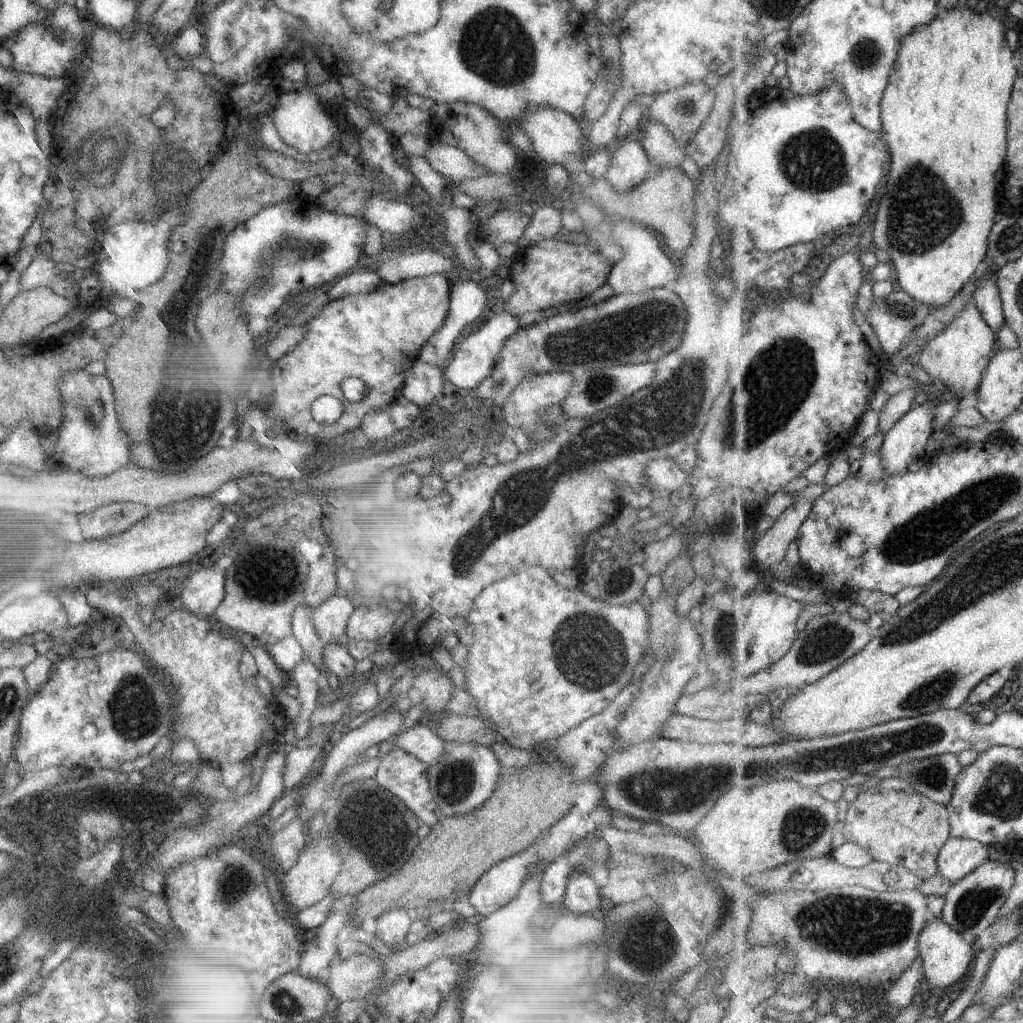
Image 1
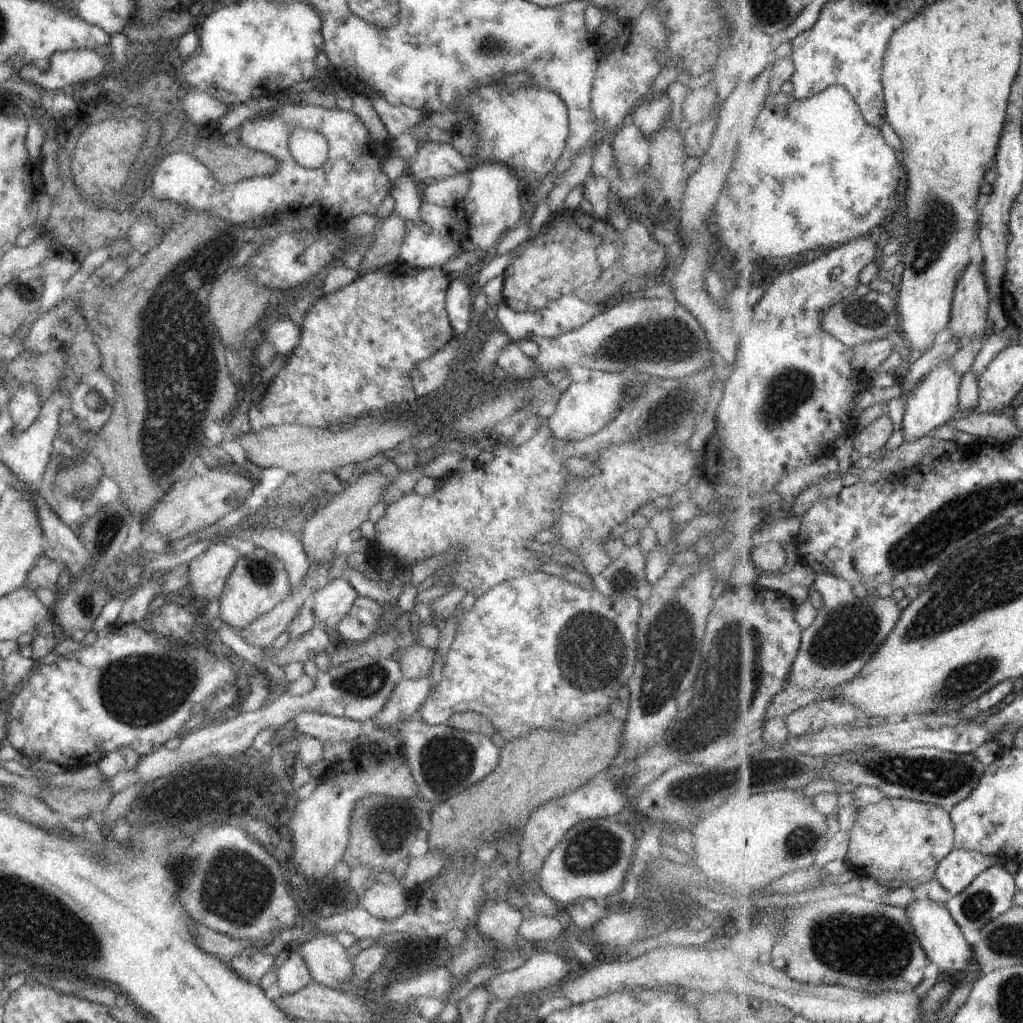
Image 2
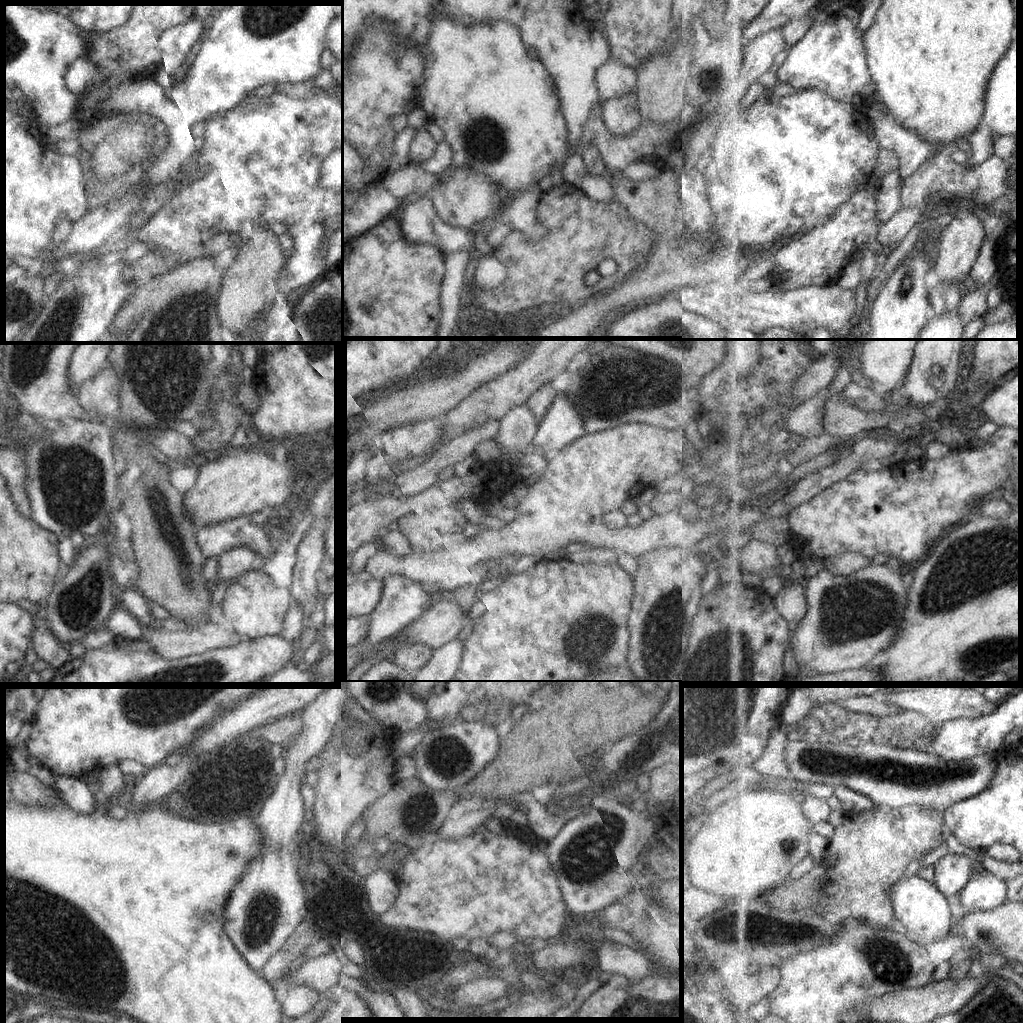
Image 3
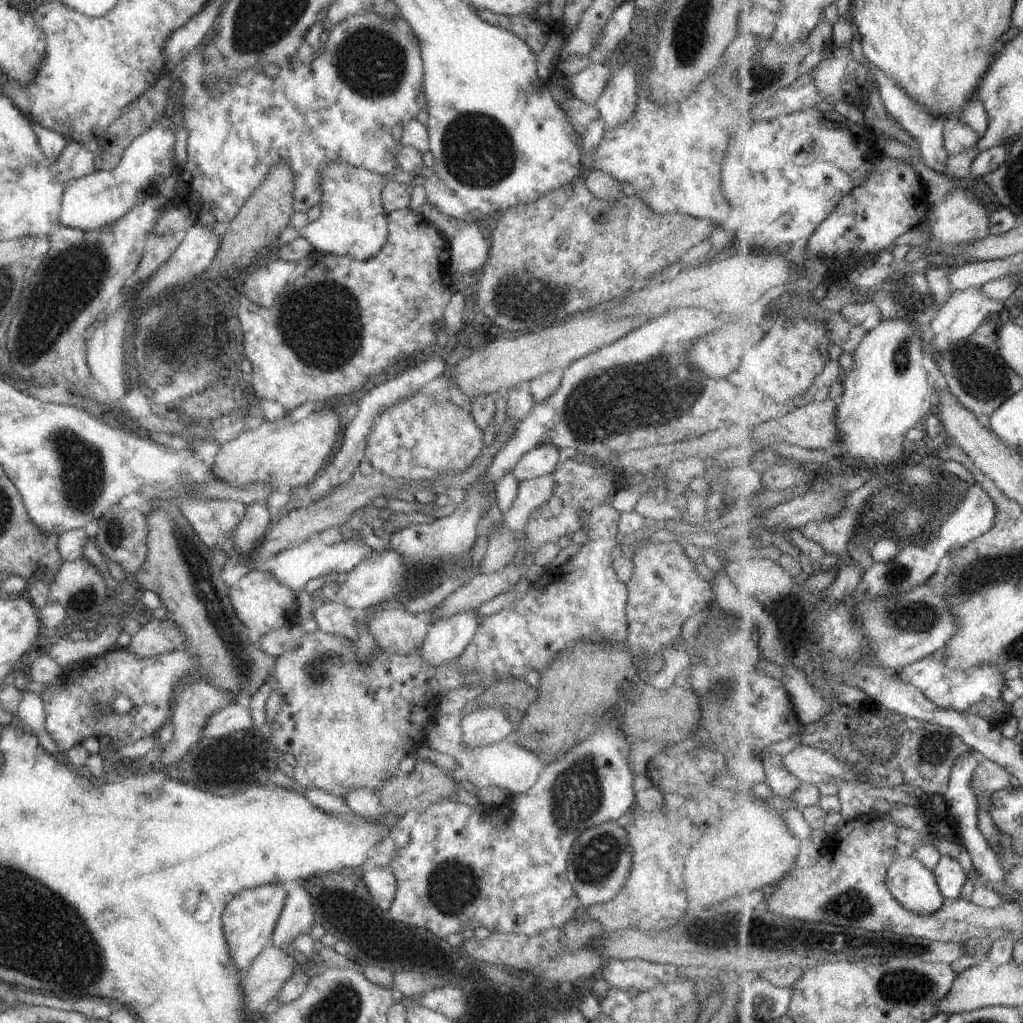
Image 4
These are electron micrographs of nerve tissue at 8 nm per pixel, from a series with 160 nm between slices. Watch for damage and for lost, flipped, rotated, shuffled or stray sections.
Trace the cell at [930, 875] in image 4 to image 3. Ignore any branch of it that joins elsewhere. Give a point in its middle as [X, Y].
[925, 911]

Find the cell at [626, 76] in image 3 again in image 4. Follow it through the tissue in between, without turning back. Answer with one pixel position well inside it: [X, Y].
[588, 85]

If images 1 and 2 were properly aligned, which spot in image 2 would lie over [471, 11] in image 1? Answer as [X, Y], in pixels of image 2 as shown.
[476, 17]

